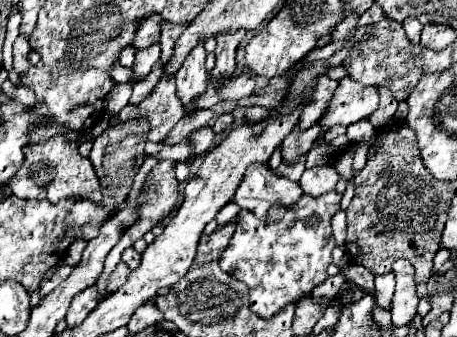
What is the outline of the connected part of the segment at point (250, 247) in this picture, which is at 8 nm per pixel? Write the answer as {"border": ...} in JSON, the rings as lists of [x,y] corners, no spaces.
{"border":[[[335,189],[317,199],[303,195],[301,201],[297,205],[293,205],[291,209],[277,207],[265,220],[258,219],[248,210],[242,210],[239,213],[239,223],[235,227],[235,235],[231,237],[229,247],[221,255],[221,269],[225,273],[229,273],[231,277],[247,283],[249,293],[251,293],[251,311],[253,313],[269,319],[281,307],[309,295],[315,285],[319,285],[327,279],[327,265],[331,263],[331,251],[335,247],[335,239],[331,233],[331,217],[339,211],[341,197],[343,197],[343,193],[337,193]]]}

